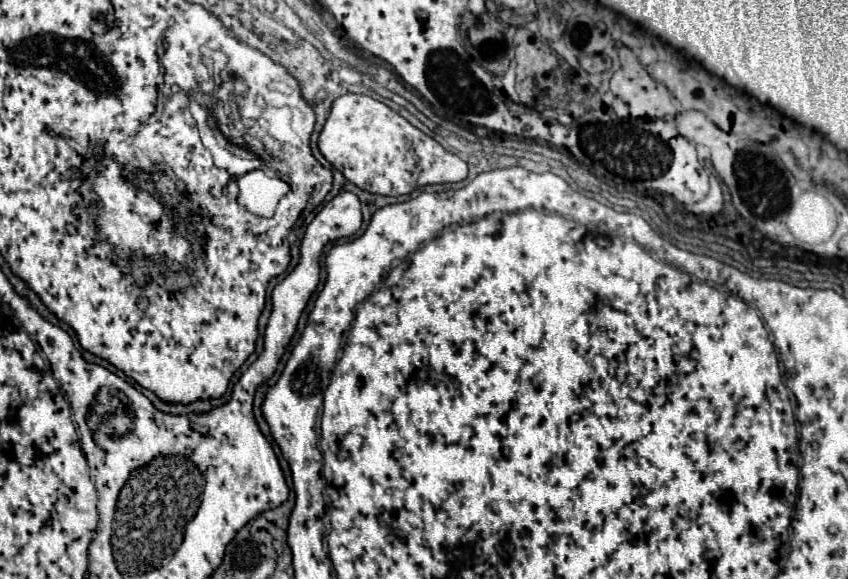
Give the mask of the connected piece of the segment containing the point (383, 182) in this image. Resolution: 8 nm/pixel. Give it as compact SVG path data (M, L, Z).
M345 94L333 102L317 146L349 182L371 194L403 196L421 186L453 184L467 178L467 162L365 94Z

